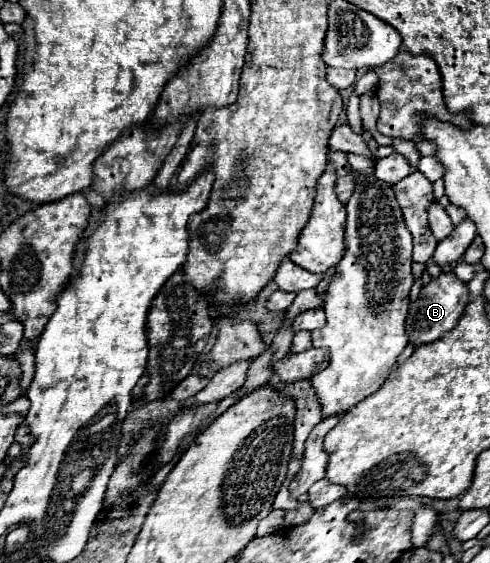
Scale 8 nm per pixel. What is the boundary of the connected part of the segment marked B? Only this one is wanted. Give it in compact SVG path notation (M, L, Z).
M443 273L437 281L431 281L429 285L425 285L421 289L419 299L409 309L409 327L407 327L409 341L415 347L437 341L443 333L447 333L449 329L455 327L455 323L459 321L459 315L463 315L463 309L467 303L469 303L467 285L461 283L453 273Z

